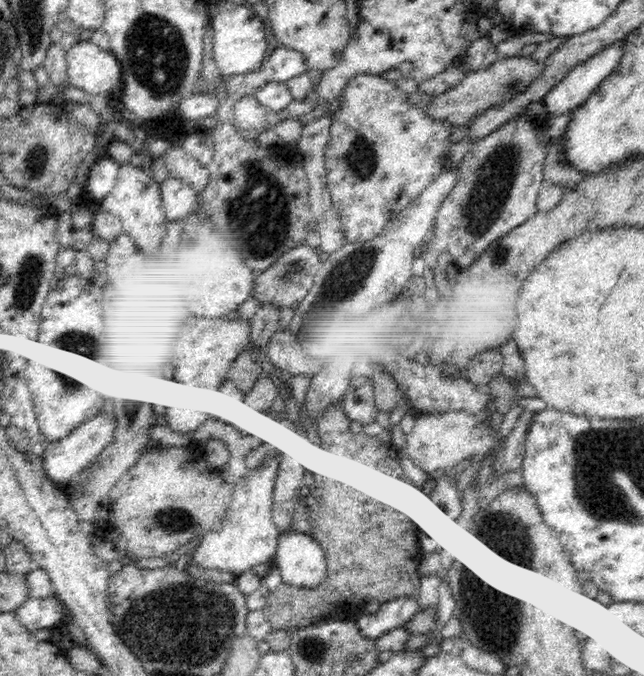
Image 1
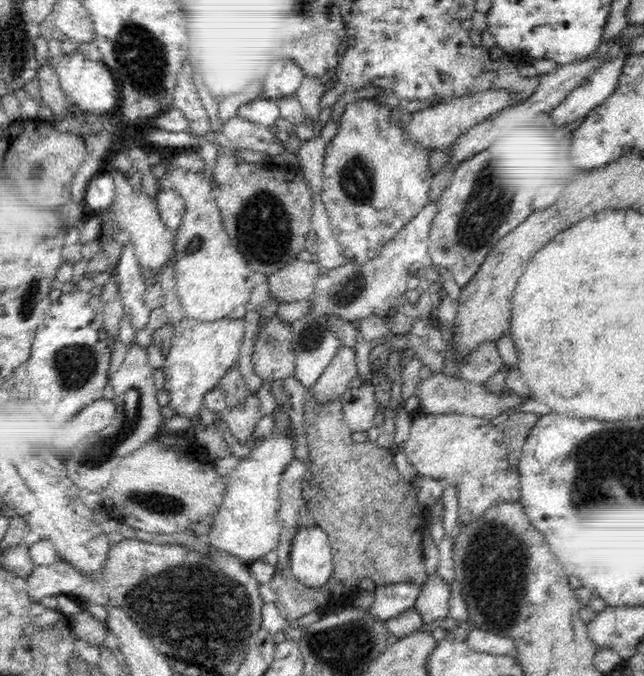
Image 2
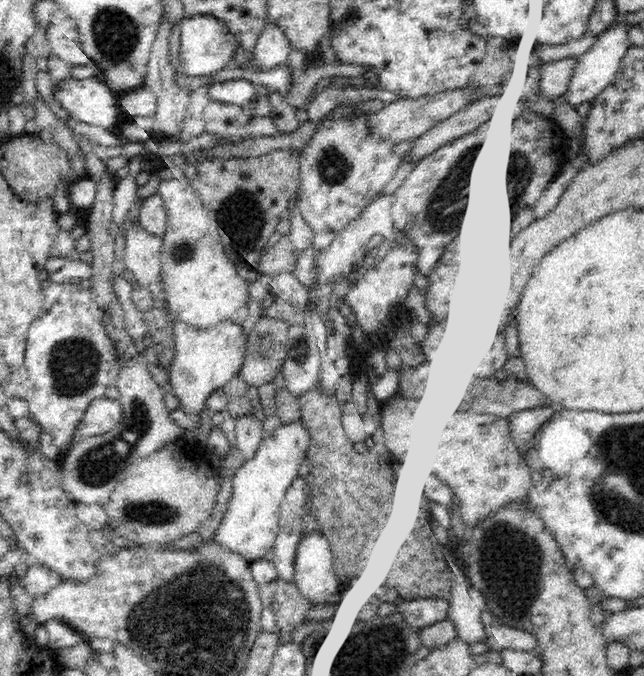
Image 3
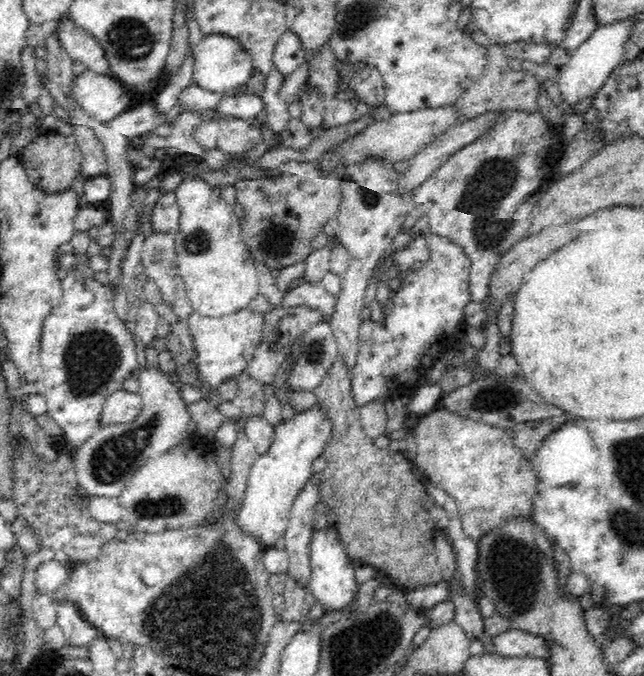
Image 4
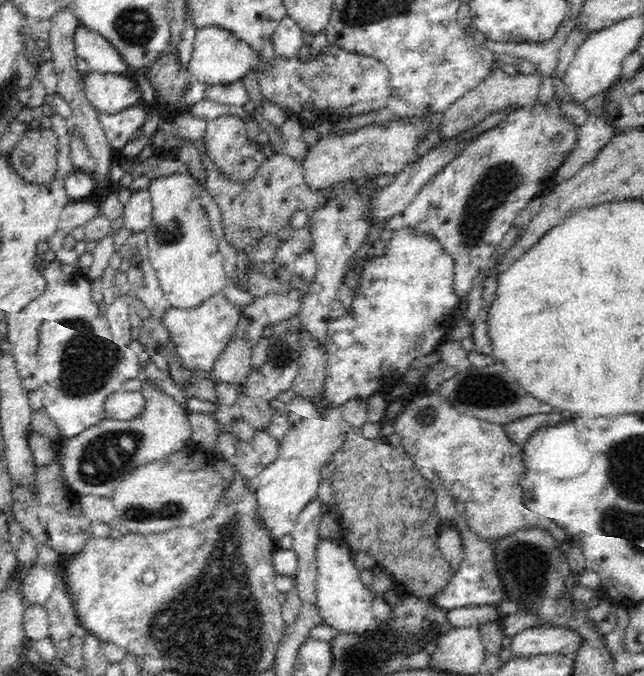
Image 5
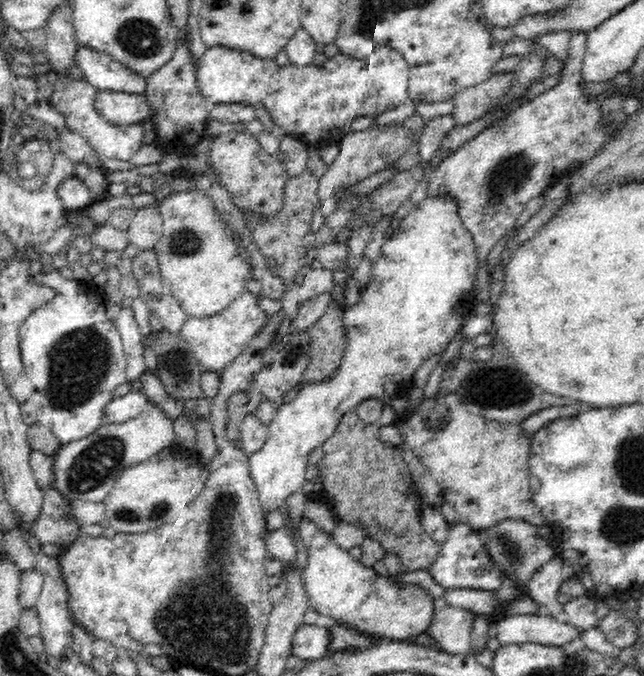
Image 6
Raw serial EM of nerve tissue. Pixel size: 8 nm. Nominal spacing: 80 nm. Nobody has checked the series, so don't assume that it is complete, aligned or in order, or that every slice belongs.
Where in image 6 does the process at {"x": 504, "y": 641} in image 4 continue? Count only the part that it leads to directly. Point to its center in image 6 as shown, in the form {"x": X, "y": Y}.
{"x": 546, "y": 630}

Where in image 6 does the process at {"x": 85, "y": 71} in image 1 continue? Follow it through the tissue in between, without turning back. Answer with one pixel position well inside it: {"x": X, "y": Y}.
{"x": 117, "y": 108}

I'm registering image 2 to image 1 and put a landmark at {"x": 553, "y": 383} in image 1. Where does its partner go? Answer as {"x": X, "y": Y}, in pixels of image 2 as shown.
{"x": 550, "y": 385}

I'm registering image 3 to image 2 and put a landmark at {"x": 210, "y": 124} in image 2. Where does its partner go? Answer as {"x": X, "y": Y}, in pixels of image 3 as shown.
{"x": 186, "y": 106}

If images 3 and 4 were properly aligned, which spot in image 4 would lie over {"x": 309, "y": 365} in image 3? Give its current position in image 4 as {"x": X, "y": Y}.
{"x": 327, "y": 360}

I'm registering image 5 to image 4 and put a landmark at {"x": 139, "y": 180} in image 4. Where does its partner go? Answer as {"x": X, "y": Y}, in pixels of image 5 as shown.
{"x": 120, "y": 174}

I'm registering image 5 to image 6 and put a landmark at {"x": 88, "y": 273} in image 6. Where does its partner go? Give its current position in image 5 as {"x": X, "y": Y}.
{"x": 83, "y": 263}

